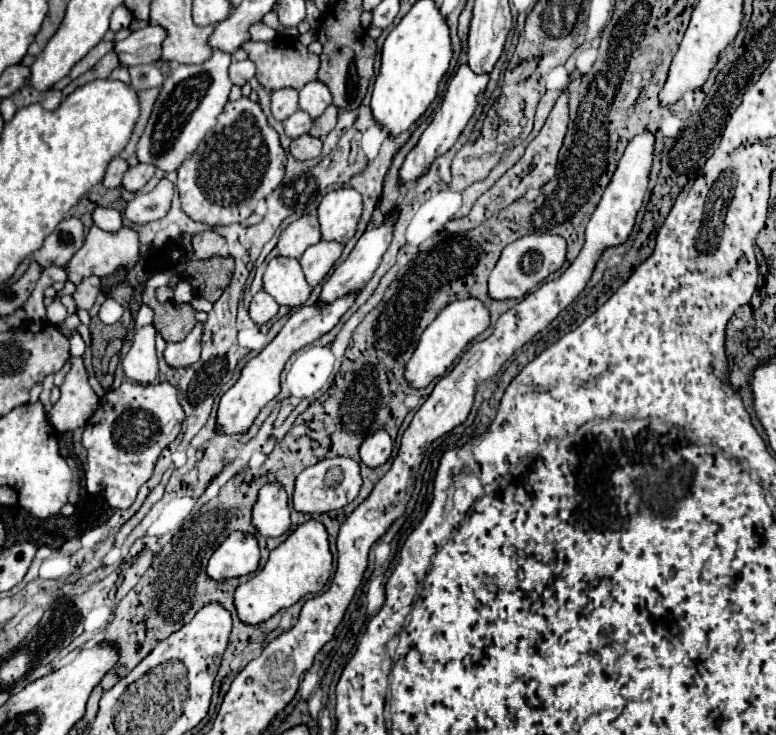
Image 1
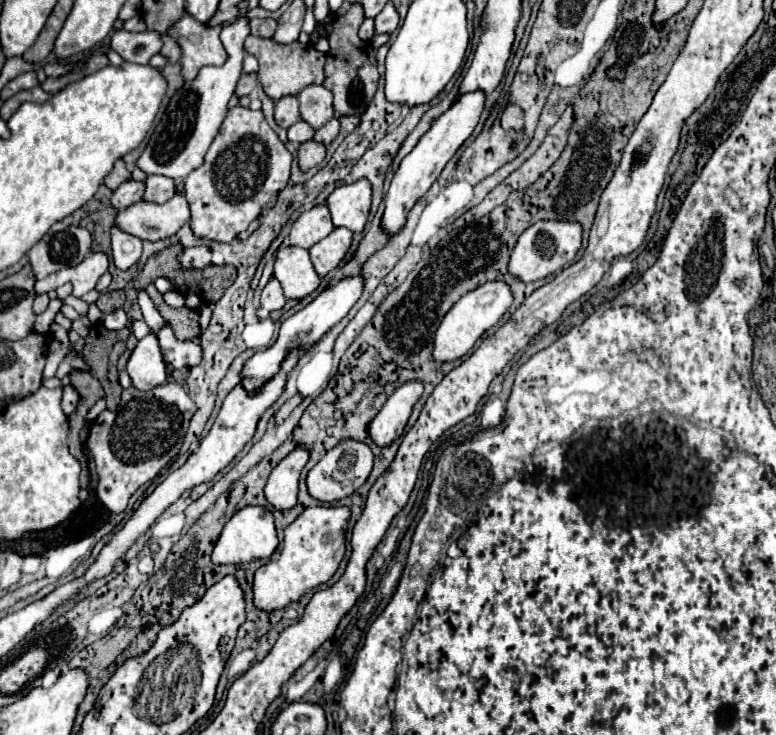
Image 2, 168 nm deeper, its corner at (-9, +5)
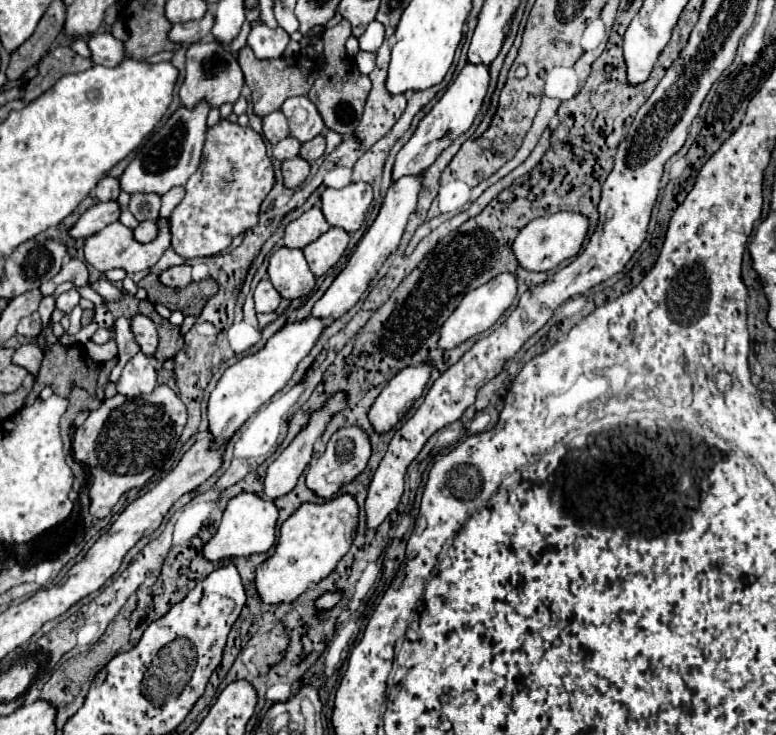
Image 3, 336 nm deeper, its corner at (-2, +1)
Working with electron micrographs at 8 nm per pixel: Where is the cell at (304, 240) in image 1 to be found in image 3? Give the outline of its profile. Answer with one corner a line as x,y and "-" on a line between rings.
311,207
309,211
305,211
299,219
291,221
285,227
285,245
287,247
297,247
303,249
309,243
313,243
315,239
319,239
325,231
329,231
329,223
325,221
321,209

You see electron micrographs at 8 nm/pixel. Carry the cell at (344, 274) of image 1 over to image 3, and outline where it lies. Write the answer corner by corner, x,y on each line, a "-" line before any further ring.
307,317
299,323
285,325
279,329
263,349
259,349
253,355
247,355
227,367
227,371
221,375
219,383
215,385
209,407
207,407
207,419
209,419
209,433
213,435
213,449
217,449
223,441
231,439
235,431
261,407
265,405
275,393
279,393
289,379
293,377
299,361
311,351
315,341
319,339
323,331
323,321
317,317

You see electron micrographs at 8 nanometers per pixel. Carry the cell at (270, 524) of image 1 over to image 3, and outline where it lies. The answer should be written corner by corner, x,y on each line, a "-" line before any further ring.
337,391
337,393
333,393
325,403
323,403
323,407
319,407
319,409
315,409
313,413
311,413
311,417
309,417
309,423
297,433
297,437
289,443
289,447
267,467
267,477
265,477
265,495
269,497
269,499
277,499
277,497
281,497
281,495
285,495
285,493
289,493
293,487
295,487
295,483
297,483
297,479
299,479
299,475
305,471
305,467
309,465
309,461
311,461
311,455
313,455
313,445
315,445
315,441
323,435
323,431
325,431
325,427
327,427
327,423
331,421
331,417
335,415
335,413
339,413
339,411
343,411
347,407
347,393
343,393
343,391

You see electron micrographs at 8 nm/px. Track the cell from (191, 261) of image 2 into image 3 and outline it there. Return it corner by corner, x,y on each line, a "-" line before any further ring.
179,265
179,267
171,267
171,269
165,269
161,275
159,275
159,281
165,285
165,287
173,287
173,289
183,289
191,283
191,267
189,265

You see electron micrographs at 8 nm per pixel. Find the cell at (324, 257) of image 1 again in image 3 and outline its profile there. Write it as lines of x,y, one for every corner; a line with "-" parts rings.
331,227
319,239
309,243
303,249
303,253
305,253
305,259
307,259
313,275
321,277
323,273
327,273
341,259
347,245
349,245
349,233
345,229
337,229
337,227

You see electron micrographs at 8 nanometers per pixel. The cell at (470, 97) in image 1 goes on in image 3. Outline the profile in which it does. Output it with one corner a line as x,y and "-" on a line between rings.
401,177
399,181
395,181
389,187
377,219
373,221
369,231
359,241
359,245
357,245
355,253
351,255
347,267
335,277
335,281
325,291
325,295
313,305
313,309
309,313
311,317
317,317
317,319
323,319
323,321
331,323
331,321
343,317
361,299
361,295
369,287
371,279
377,275
379,267
397,249
397,245
401,241
401,235
403,235
403,229
405,229
405,223
407,223
409,215
417,209
417,195
419,195
419,191
421,191
421,177

